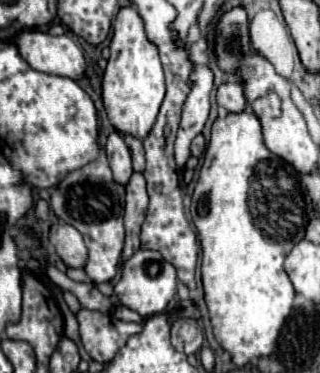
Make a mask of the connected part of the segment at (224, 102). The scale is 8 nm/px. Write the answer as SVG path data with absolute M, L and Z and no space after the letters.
M221 84L217 88L217 104L223 106L227 112L243 112L245 96L241 84Z

